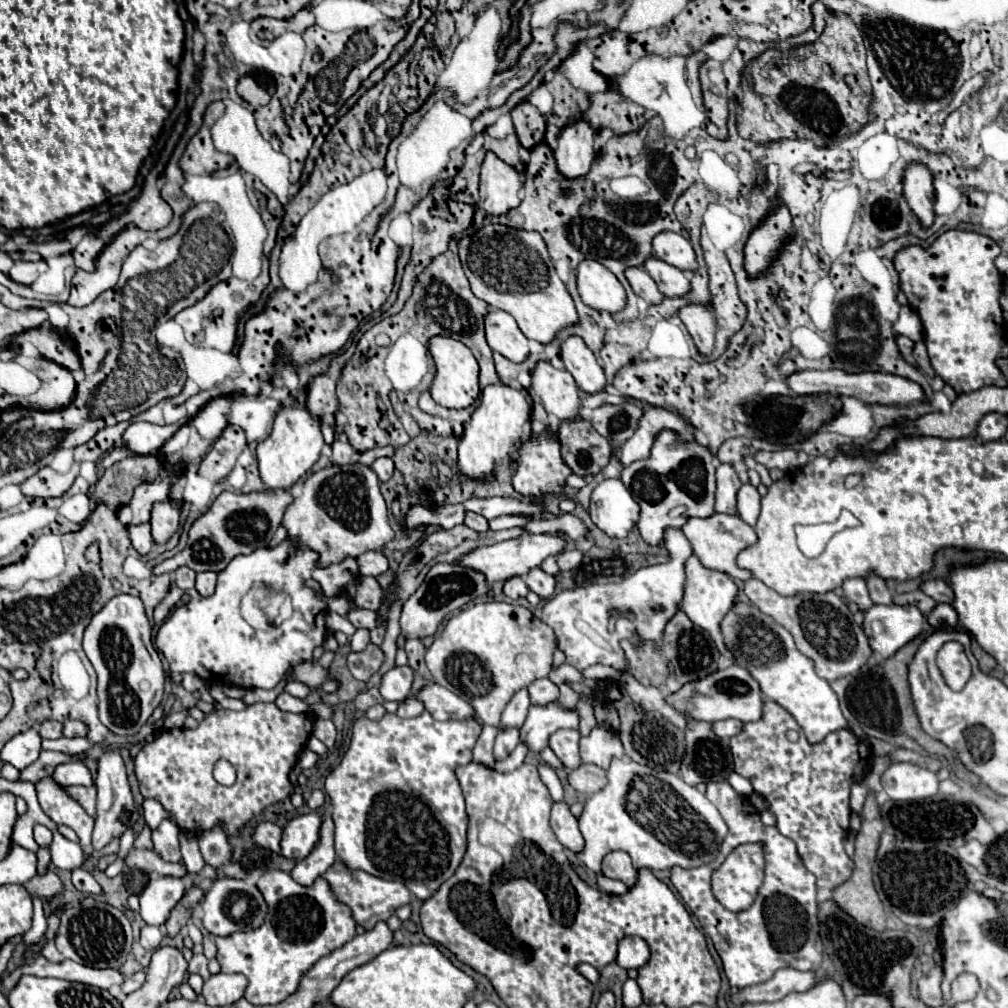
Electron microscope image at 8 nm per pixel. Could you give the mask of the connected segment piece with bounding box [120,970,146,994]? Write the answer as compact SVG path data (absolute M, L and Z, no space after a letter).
M140 970L140 972L134 972L130 978L126 978L124 982L122 982L122 992L124 994L130 994L130 992L134 992L134 990L138 990L140 986L142 986L142 982L144 982L144 978L146 978L146 974Z

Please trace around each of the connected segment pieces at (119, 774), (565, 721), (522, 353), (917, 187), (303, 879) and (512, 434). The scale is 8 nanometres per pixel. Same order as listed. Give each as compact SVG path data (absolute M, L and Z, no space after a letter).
M106 752L98 760L98 774L96 774L94 782L98 788L98 816L96 816L96 826L94 826L94 834L92 834L92 844L94 844L94 850L100 850L112 838L120 838L126 832L128 824L124 824L120 820L120 814L122 814L122 810L136 810L136 806L134 806L130 784L128 784L126 766L118 752Z
M558 702L548 706L532 706L520 728L520 742L532 752L542 752L548 746L548 738L560 728L578 728L576 710L562 710Z
M494 310L486 316L486 340L494 352L512 362L522 362L528 356L528 338L508 312Z
M910 164L904 172L904 198L920 220L922 228L934 222L934 186L932 174L924 164Z
M324 816L322 822L322 830L320 830L320 844L310 852L310 856L306 856L302 862L298 862L290 876L302 884L302 886L310 886L314 884L314 880L318 876L322 876L326 870L330 870L336 862L336 854L334 854L334 824L330 816Z
M488 386L482 392L480 406L464 426L464 434L458 446L458 470L462 476L474 482L494 482L496 466L500 460L510 458L522 440L530 436L530 404L522 390L510 386Z

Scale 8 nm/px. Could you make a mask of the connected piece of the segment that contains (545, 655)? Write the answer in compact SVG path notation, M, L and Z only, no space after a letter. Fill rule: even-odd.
M484 602L458 612L446 622L444 632L426 650L426 666L436 684L448 688L450 692L462 696L468 704L472 704L484 724L498 726L502 710L510 702L510 698L518 690L528 688L534 680L546 678L550 674L554 648L556 638L552 628L538 620L528 608L506 602Z

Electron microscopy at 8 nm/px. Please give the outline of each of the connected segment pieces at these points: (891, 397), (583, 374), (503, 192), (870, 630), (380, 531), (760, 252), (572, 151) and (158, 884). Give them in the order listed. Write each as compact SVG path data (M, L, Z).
M804 370L796 372L788 378L788 386L796 394L834 394L834 396L854 396L858 400L864 400L868 404L884 404L884 406L908 406L914 402L924 400L924 392L918 384L894 376L894 374L882 374L882 372L862 372L862 374L846 374L842 370L826 370L826 372L816 372L816 370Z
M570 336L566 342L562 342L562 362L566 370L574 376L576 386L582 394L598 394L606 388L606 376L600 368L596 356L592 350L584 344L582 338Z
M488 152L480 172L480 202L476 204L486 216L500 216L520 204L518 190L522 178L516 168L504 164L496 154Z
M872 606L864 614L864 632L870 638L872 650L878 652L882 658L890 658L894 656L894 652L898 652L902 646L924 632L924 616L916 606Z
M334 464L310 474L304 482L302 496L294 498L286 508L282 526L296 546L318 552L318 564L322 564L322 568L326 568L326 564L338 564L348 556L356 558L370 550L382 550L386 542L394 538L380 494L380 482L372 468L362 464L346 468Z
M778 206L748 238L744 266L750 276L760 276L792 234L792 218L786 206Z
M580 118L572 120L560 132L558 148L554 152L558 174L566 180L576 180L586 176L594 160L592 144L594 144L594 130Z
M156 878L140 894L140 916L150 926L162 926L170 910L180 902L186 892L188 878Z

